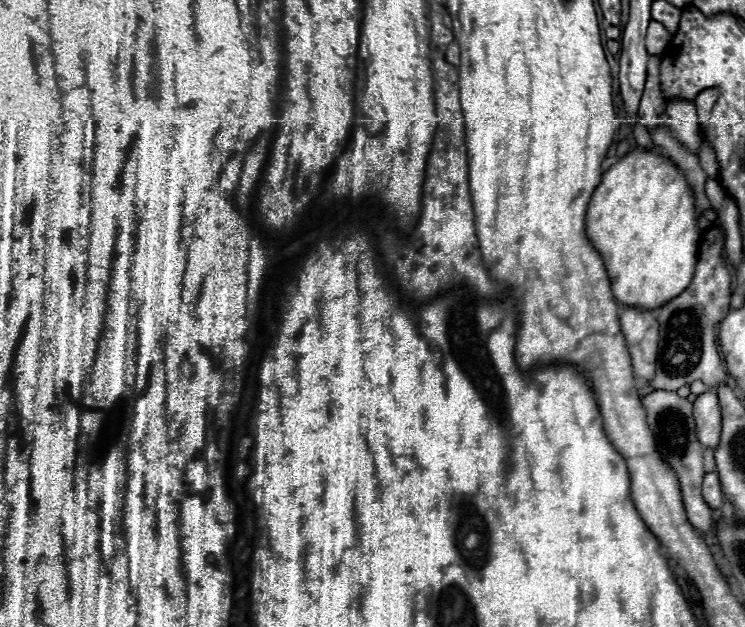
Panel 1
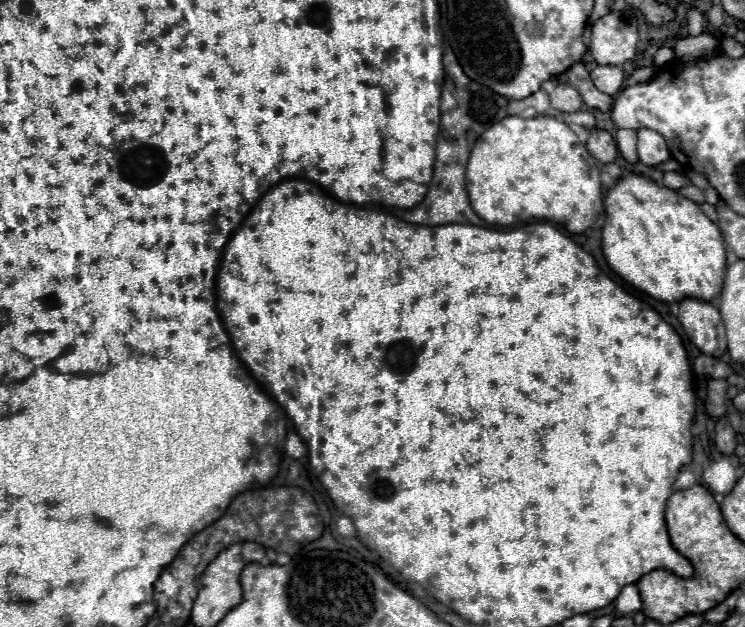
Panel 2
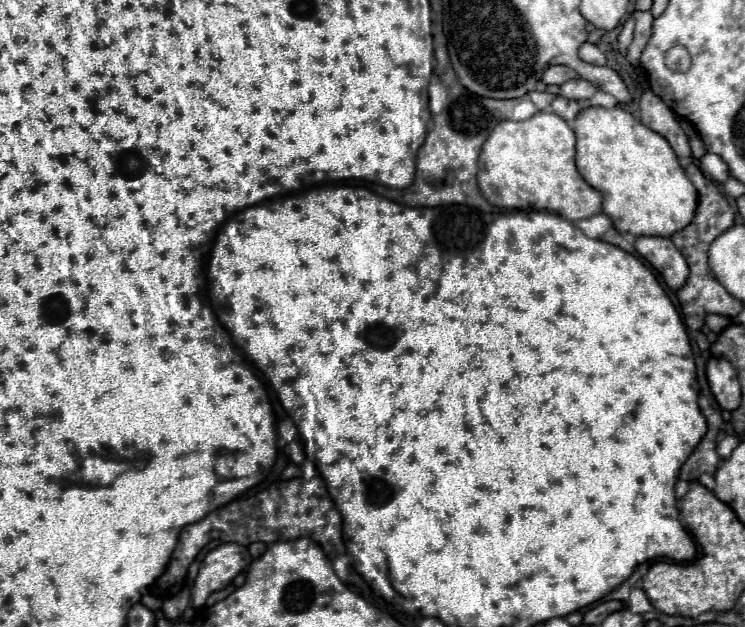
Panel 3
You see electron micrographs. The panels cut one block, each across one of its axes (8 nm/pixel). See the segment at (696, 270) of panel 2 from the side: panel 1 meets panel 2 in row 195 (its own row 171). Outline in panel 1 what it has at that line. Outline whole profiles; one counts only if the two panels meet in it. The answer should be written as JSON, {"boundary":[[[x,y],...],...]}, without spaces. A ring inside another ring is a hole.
{"boundary":[[[634,150],[604,172],[588,204],[586,234],[602,256],[614,298],[632,308],[656,310],[692,282],[698,252],[698,212],[684,174],[654,150]]]}

